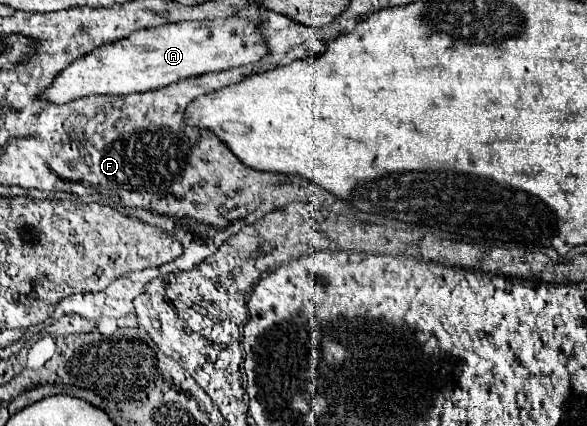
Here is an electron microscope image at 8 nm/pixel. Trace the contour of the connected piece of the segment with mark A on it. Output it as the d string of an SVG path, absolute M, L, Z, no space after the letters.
M217 18L145 28L121 40L103 44L71 62L39 94L39 100L61 106L85 96L127 96L135 92L149 92L183 78L201 76L207 72L221 72L257 62L265 52L267 50L261 42L255 20Z

